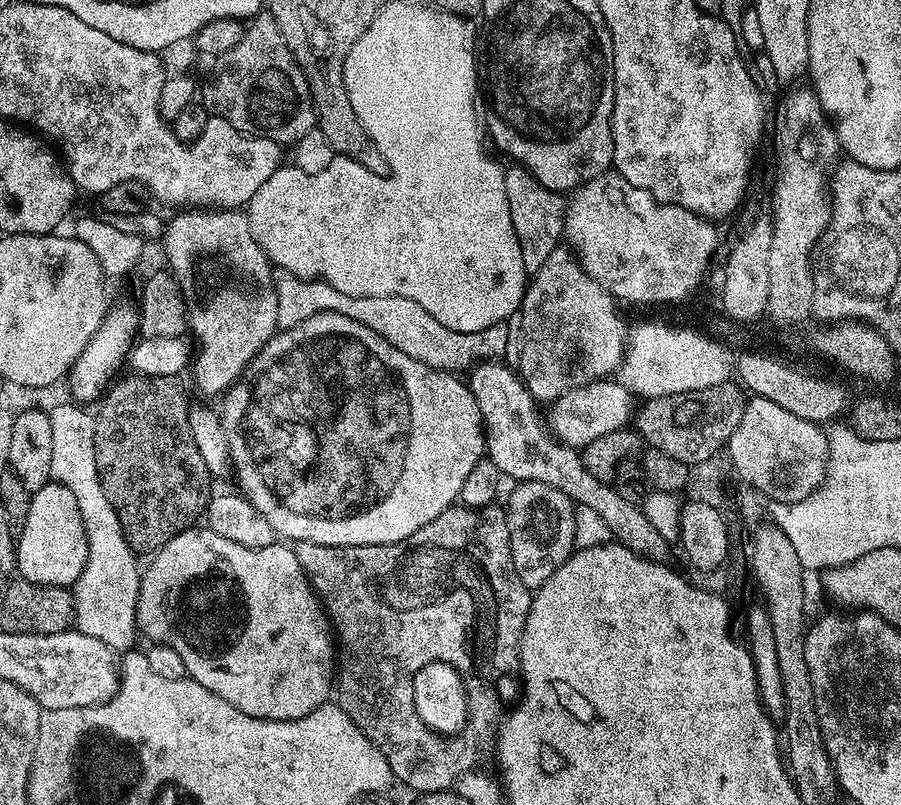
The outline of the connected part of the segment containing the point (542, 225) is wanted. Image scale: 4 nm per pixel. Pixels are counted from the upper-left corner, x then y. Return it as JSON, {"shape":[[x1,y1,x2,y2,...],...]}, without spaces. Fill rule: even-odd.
{"shape":[[512,166,504,172,506,202,510,204,510,222,520,243,525,273,535,272,561,243,564,234,566,200,559,192,543,188,522,166]]}

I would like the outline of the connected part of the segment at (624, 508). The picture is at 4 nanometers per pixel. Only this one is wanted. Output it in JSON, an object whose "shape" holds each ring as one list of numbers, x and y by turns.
{"shape":[[481,362,471,369,470,375,472,375,470,387,478,402,480,417,484,420,486,456,487,459,494,462,497,473,501,477,509,476,512,482,529,480,530,482,544,482,546,486,554,486,554,490,558,490,569,497,573,496,577,505,590,506,590,510,594,510,594,514,598,514,598,518,602,518,602,522,606,522,606,526,612,531,613,537,625,548,653,562,661,559,660,555,666,548,666,542,660,537,658,530,654,530,654,526,649,522,647,515,637,505,622,502,622,498,618,498,616,489,612,484,603,484,598,478,594,478,594,474,590,474,582,466,582,458,577,449,565,447,559,440,549,435,545,429,545,433,540,429,540,424,536,421,536,412,532,409,534,407,533,398,525,388,524,381,513,369,511,372,504,365,504,362]]}

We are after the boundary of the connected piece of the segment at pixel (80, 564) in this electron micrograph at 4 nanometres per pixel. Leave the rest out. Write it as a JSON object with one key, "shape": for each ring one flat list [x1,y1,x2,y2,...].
{"shape":[[50,482,32,493,30,510,26,514,24,529,14,544,15,571,19,579,30,584,45,584,55,588,68,588,76,583,86,566,88,547,82,514,78,514,78,501,66,486]]}

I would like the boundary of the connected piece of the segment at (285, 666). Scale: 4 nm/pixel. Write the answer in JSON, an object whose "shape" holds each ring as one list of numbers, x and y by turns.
{"shape":[[188,526,170,537,163,546,151,557,152,560,143,569,140,578,140,593,136,603,136,619,141,633,149,636,149,641,165,644,170,650,175,650,186,662,186,670,191,679,197,680,206,690,218,694,230,706,242,710,242,714,250,714,254,718,263,720,301,720,312,712,316,712,323,704,329,703,330,693,334,688,334,632,330,627,328,613,324,611,311,584,292,552,291,547,277,542,265,548,251,548,238,546,238,542,230,542,222,538,222,534,214,534,206,526]]}

